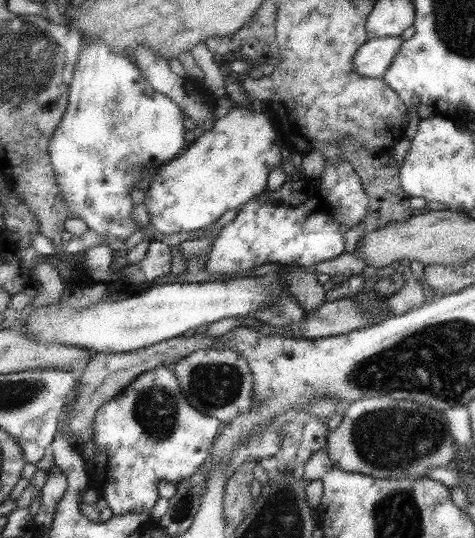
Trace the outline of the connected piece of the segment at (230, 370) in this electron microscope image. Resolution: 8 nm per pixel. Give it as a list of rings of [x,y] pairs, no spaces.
[[[197,349],[180,358],[171,366],[181,395],[191,408],[217,420],[221,426],[229,426],[237,416],[249,412],[255,402],[252,376],[247,363],[229,349]]]

